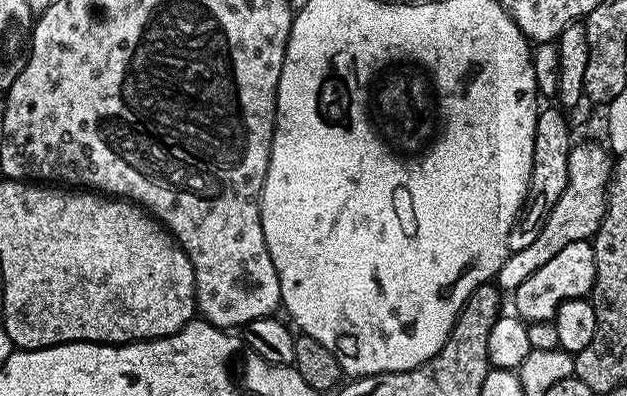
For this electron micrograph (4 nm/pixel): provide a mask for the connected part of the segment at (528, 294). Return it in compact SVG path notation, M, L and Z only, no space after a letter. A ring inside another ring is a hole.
M590 241L580 243L568 243L564 251L559 251L536 275L528 275L520 287L512 290L514 297L513 312L527 323L536 321L553 322L560 303L568 299L586 297L593 290L594 276L596 275L596 259L594 258L594 246Z

